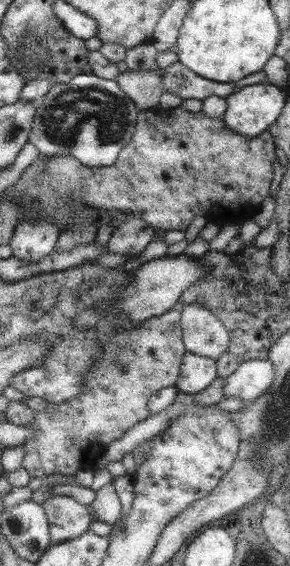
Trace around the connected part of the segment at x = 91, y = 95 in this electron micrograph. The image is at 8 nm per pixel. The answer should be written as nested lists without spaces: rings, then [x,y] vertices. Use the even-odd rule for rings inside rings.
[[[78,74],[68,82],[53,84],[44,96],[31,104],[36,109],[36,115],[28,140],[38,149],[40,156],[73,156],[88,168],[107,167],[115,163],[121,148],[131,141],[138,116],[143,112],[129,100],[116,80],[104,80],[92,74]]]

